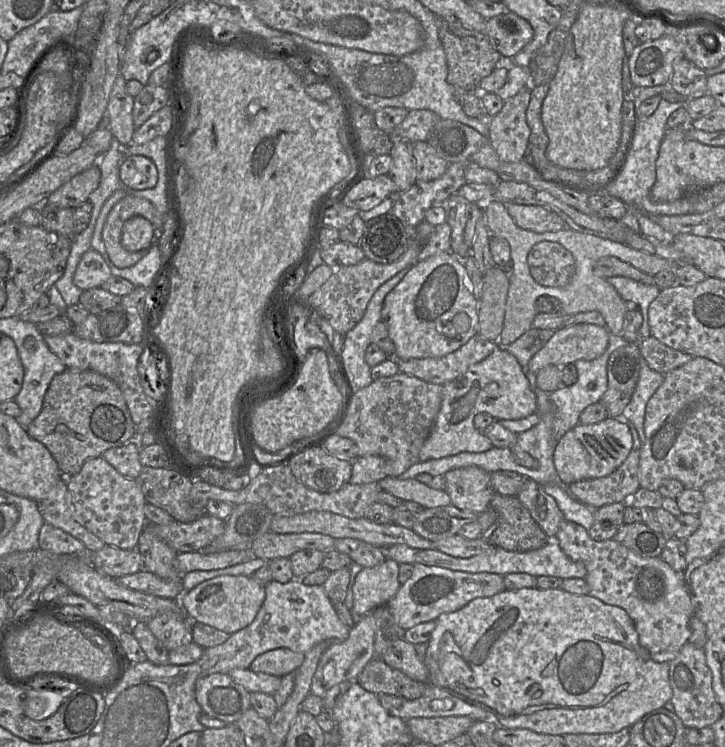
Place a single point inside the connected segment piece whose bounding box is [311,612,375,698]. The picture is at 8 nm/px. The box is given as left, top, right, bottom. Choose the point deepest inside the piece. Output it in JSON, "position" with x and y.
{"position":[344,661]}

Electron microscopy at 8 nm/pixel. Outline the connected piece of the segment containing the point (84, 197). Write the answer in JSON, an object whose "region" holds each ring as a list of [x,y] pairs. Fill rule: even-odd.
{"region":[[[95,164],[52,193],[46,204],[75,209],[88,201],[90,194],[99,186],[100,178],[101,170]]]}

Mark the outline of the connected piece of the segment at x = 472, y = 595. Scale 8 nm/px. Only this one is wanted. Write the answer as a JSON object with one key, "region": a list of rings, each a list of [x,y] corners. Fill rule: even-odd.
{"region":[[[413,564],[411,577],[399,587],[387,607],[394,621],[404,630],[419,623],[436,620],[442,613],[454,612],[471,600],[490,597],[505,590],[504,578],[497,573],[469,573],[443,567]]]}

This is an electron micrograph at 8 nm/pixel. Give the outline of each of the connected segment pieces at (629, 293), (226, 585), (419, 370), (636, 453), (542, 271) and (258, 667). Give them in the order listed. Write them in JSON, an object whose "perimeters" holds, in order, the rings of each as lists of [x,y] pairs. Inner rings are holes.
{"perimeters":[[[[623,276],[609,277],[607,281],[616,289],[623,300],[632,301],[639,305],[639,310],[643,312],[641,314],[644,317],[642,327],[643,339],[650,337],[648,308],[661,289],[657,285],[647,285]]],[[[223,575],[206,580],[179,598],[180,605],[194,621],[233,634],[249,624],[257,616],[265,600],[265,585],[252,576]]],[[[477,334],[446,356],[397,360],[397,363],[400,372],[428,383],[443,385],[465,374],[472,365],[487,358],[498,347],[500,347],[498,342],[489,341]]],[[[631,449],[625,461],[611,474],[567,485],[568,492],[591,509],[624,503],[640,488],[640,450]]],[[[555,242],[534,245],[527,261],[532,278],[545,287],[565,287],[575,274],[573,255]]],[[[278,648],[255,658],[250,666],[253,672],[261,672],[277,677],[296,671],[304,662],[305,654],[288,648]]]]}

